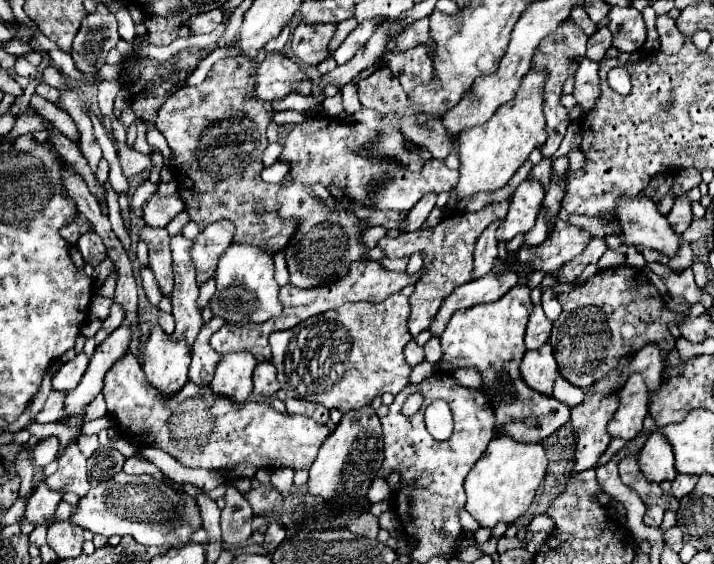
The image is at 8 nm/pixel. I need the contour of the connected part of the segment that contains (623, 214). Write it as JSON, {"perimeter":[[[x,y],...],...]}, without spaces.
{"perimeter":[[[622,195],[616,199],[616,219],[622,225],[622,243],[642,245],[662,251],[666,257],[674,257],[680,245],[680,235],[676,235],[664,215],[656,209],[656,203],[648,197]]]}

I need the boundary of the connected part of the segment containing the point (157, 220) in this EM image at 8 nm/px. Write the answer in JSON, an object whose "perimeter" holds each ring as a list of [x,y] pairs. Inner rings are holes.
{"perimeter":[[[154,193],[142,207],[144,221],[150,227],[166,227],[180,211],[184,211],[184,201],[178,197],[178,193],[162,197]]]}

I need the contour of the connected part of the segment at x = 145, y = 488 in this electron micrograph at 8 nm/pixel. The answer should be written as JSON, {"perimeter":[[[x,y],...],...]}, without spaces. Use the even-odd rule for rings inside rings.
{"perimeter":[[[120,471],[112,479],[92,487],[88,495],[80,499],[78,511],[70,521],[106,537],[130,535],[144,547],[178,547],[190,543],[192,533],[200,529],[202,515],[194,497],[156,481],[152,475],[128,475]]]}

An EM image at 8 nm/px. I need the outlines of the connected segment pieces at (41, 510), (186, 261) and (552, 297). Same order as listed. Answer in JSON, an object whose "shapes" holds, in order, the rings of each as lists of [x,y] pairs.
{"shapes":[[[[41,483],[35,488],[26,505],[25,517],[28,517],[30,521],[36,521],[38,525],[44,523],[46,519],[54,515],[56,505],[60,503],[62,495],[64,495],[62,491],[52,491],[46,483]]],[[[182,233],[172,237],[172,267],[174,267],[174,291],[172,291],[172,315],[176,321],[174,339],[184,337],[188,347],[192,347],[200,325],[202,313],[198,307],[198,283],[196,271],[192,267],[192,241],[186,239]]],[[[544,289],[544,293],[542,293],[542,309],[544,309],[544,313],[546,313],[546,317],[550,319],[550,321],[554,321],[554,319],[558,319],[558,315],[560,315],[560,303],[558,303],[558,299],[556,299],[558,295],[552,291],[552,289]]]]}

